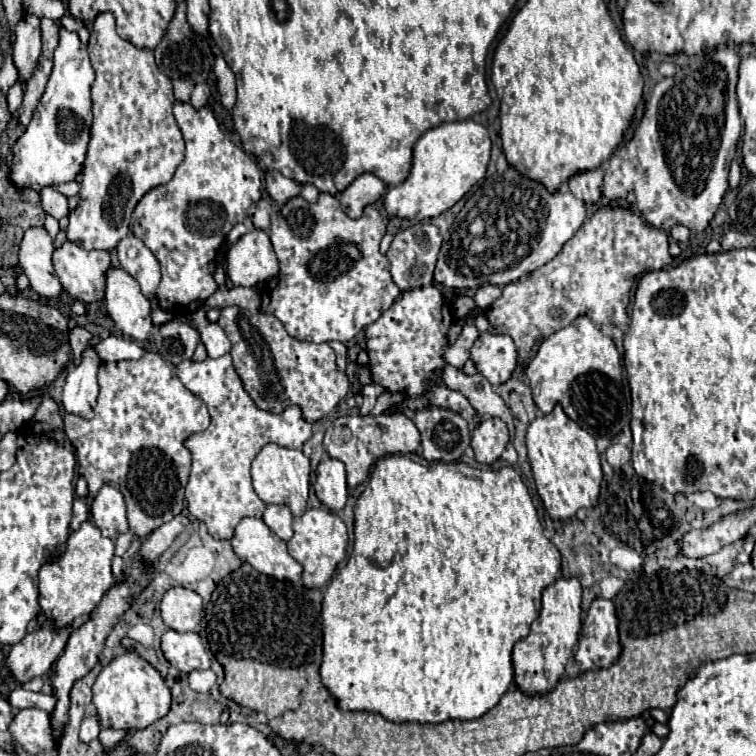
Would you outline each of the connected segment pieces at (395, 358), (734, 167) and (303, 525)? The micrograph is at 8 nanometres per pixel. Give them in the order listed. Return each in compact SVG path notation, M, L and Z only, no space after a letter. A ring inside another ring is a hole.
M435 285L419 287L411 291L403 291L395 303L365 329L367 339L367 355L373 383L381 385L389 393L403 393L403 401L385 413L391 415L395 411L419 411L427 407L439 407L459 413L471 427L481 423L481 417L471 407L467 397L459 391L451 391L443 385L443 377L435 377L435 371L443 375L447 361L443 353L449 349L447 333L453 325L453 313L449 301L441 295Z
M735 159L731 163L731 171L729 171L729 191L737 189L739 181L741 181L741 165L739 165L739 159Z
M319 507L319 509L307 509L301 517L293 519L293 537L287 541L289 553L293 559L297 559L303 565L303 575L301 581L305 587L315 587L321 589L327 585L331 575L335 573L337 565L345 559L345 549L347 549L347 527L339 519L337 513Z

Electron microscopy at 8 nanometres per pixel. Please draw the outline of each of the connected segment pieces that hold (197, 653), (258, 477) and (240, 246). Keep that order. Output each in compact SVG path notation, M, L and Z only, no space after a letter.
M165 631L161 637L161 651L165 659L183 673L211 667L211 659L197 633Z
M275 443L265 445L259 455L253 459L251 465L251 477L253 477L253 489L259 495L259 499L265 505L287 505L293 515L301 515L307 507L307 493L309 493L309 459L299 449L287 449Z
M261 229L245 233L227 251L227 277L233 285L255 287L279 273L279 261L269 235Z

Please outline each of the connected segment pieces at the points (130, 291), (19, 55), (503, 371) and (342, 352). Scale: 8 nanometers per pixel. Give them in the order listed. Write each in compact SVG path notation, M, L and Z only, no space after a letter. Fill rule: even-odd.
M109 267L105 275L105 309L123 335L147 341L153 331L151 309L139 283L121 267Z
M25 15L15 27L13 59L19 69L19 79L27 81L35 69L41 53L41 19L37 15Z
M485 331L471 347L471 359L491 385L501 385L517 367L517 347L509 335L493 335Z
M331 341L329 345L333 347L333 351L337 355L337 367L339 367L339 371L345 371L345 365L347 365L347 347L343 343L339 343L339 341Z

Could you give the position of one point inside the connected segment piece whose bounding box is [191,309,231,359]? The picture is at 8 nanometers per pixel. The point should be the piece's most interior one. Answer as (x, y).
(214, 337)

